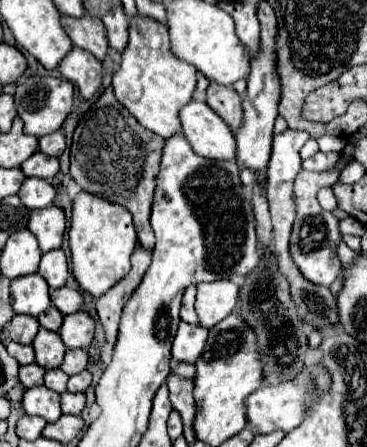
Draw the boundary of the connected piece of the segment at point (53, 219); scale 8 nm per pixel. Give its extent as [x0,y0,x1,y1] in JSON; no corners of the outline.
[28,207,66,253]

